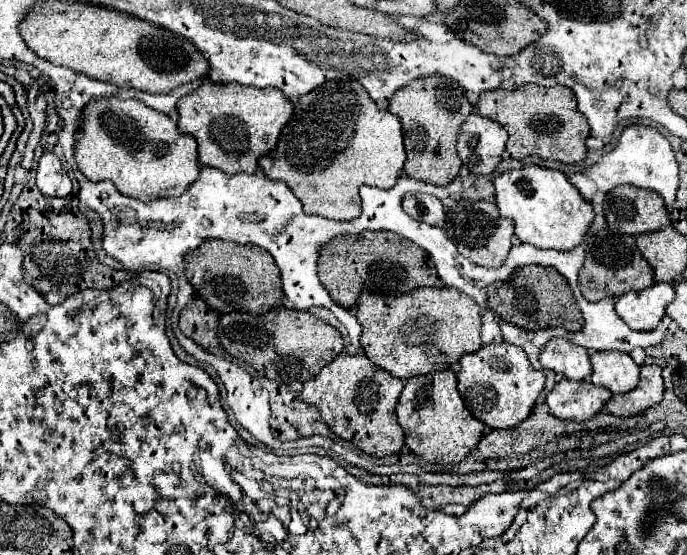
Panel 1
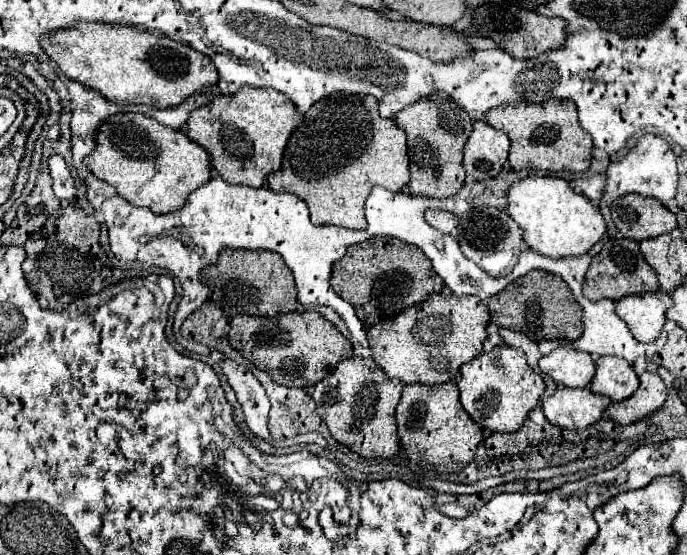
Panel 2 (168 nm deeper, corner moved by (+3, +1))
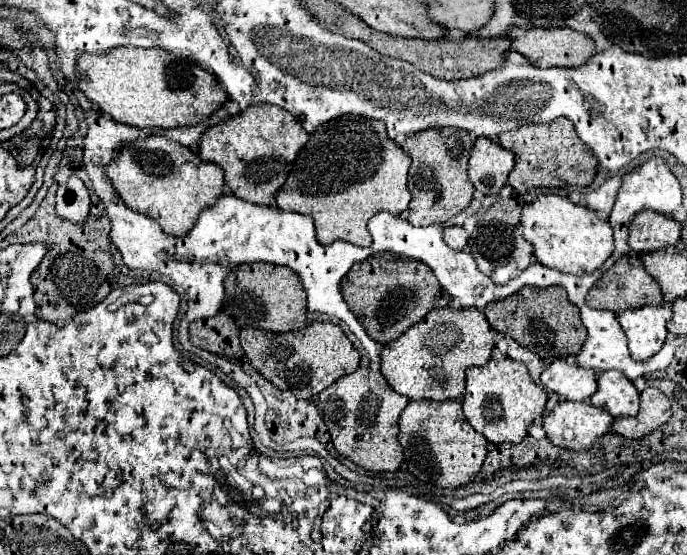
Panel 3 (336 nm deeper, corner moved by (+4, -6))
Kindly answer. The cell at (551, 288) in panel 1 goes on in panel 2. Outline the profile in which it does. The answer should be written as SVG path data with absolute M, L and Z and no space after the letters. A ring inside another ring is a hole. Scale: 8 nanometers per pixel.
M534 270L522 278L516 278L504 292L494 294L494 324L522 332L532 340L564 338L576 340L582 336L582 310L570 296L570 288L556 274Z

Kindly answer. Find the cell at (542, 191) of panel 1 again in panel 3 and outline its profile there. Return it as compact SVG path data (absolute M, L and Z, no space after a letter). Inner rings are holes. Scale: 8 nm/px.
M541 195L531 205L525 205L521 215L523 237L533 245L541 265L561 273L585 275L599 269L613 253L613 229L607 219L601 219L593 209L571 203L561 195Z

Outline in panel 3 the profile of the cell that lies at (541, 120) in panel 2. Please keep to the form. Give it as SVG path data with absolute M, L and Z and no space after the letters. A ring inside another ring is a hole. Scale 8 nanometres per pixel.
M561 117L553 123L525 125L499 135L499 145L515 155L515 167L509 173L509 183L517 193L527 193L539 187L587 187L597 175L597 159L593 151L577 137L569 119Z

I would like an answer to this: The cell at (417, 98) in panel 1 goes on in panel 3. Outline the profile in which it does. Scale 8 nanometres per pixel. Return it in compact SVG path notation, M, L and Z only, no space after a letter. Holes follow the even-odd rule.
M445 127L445 129L425 129L419 131L403 143L403 151L411 157L409 169L409 191L411 203L407 221L415 227L445 223L453 215L461 213L469 207L473 199L473 185L467 179L467 161L471 153L473 141L467 131Z

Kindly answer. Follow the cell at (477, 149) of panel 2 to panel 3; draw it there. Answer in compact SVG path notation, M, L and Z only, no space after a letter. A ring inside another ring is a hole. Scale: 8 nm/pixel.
M479 137L469 159L469 179L507 179L513 165L515 159L511 151L487 137Z

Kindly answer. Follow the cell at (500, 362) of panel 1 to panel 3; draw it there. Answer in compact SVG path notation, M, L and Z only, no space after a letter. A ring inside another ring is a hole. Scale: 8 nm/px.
M491 359L483 367L471 367L467 371L467 389L463 395L463 411L471 427L487 441L513 441L519 443L529 425L543 415L547 403L547 391L537 387L523 363L515 359Z

